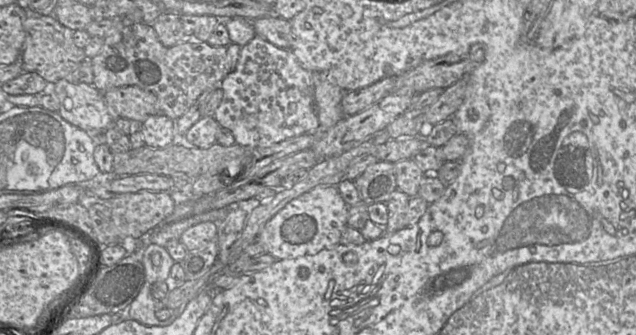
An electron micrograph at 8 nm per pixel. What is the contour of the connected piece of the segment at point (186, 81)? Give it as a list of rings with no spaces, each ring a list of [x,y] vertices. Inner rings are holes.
[[[124,24],[104,38],[100,52],[90,59],[93,86],[105,92],[122,86],[138,86],[157,97],[159,114],[173,120],[181,117],[208,89],[219,87],[231,72],[227,47],[211,46],[207,42],[186,42],[165,47],[152,24]]]

